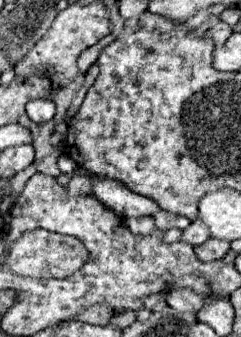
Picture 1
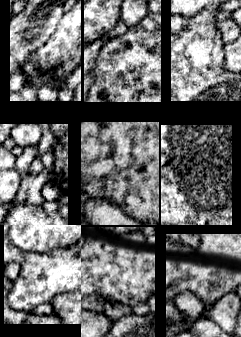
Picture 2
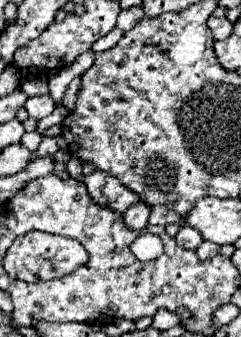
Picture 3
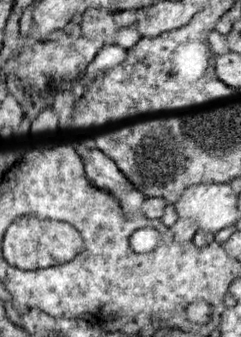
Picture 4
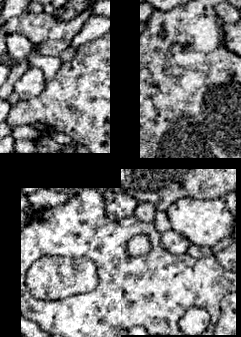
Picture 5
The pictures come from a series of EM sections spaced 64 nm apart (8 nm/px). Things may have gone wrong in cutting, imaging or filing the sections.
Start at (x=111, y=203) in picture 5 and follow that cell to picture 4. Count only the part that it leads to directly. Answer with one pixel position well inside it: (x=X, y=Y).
(x=101, y=171)

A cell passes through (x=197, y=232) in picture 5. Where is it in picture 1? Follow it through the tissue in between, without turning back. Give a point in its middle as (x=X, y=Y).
(x=235, y=215)

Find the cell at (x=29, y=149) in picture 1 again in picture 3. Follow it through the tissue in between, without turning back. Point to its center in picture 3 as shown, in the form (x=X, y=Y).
(x=13, y=160)

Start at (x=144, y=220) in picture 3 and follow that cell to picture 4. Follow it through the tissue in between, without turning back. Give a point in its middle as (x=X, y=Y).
(x=132, y=205)

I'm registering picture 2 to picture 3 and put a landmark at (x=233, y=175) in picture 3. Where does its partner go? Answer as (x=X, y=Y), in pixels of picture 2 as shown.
(x=221, y=210)

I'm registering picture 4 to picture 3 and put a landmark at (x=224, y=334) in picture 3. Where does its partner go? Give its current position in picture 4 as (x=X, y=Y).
(x=222, y=324)

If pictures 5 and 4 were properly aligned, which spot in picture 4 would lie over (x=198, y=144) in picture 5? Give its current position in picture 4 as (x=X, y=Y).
(x=177, y=141)

